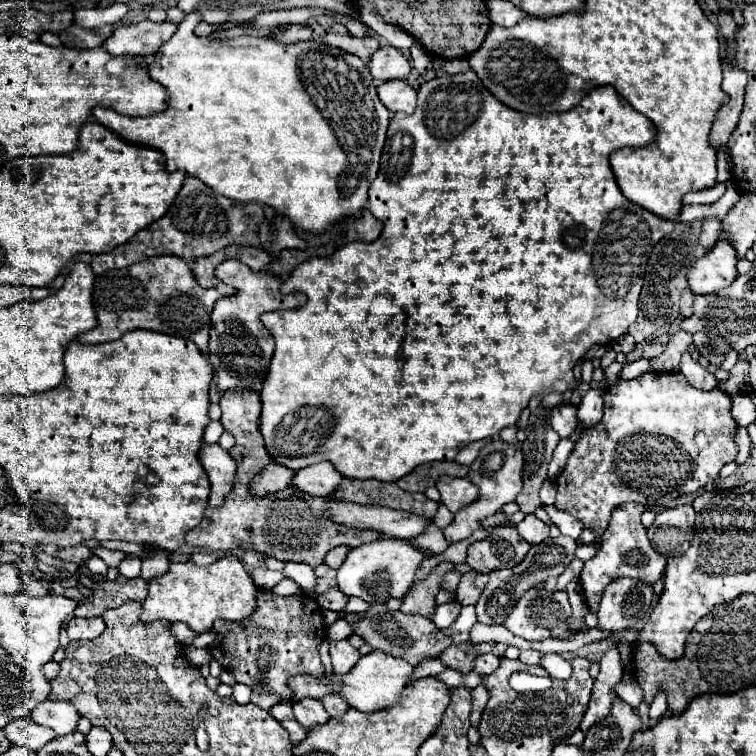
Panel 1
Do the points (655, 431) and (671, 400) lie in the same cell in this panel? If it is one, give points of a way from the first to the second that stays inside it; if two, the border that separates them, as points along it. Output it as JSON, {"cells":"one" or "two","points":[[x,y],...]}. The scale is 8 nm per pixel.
{"cells":"one","points":[[661,414]]}

